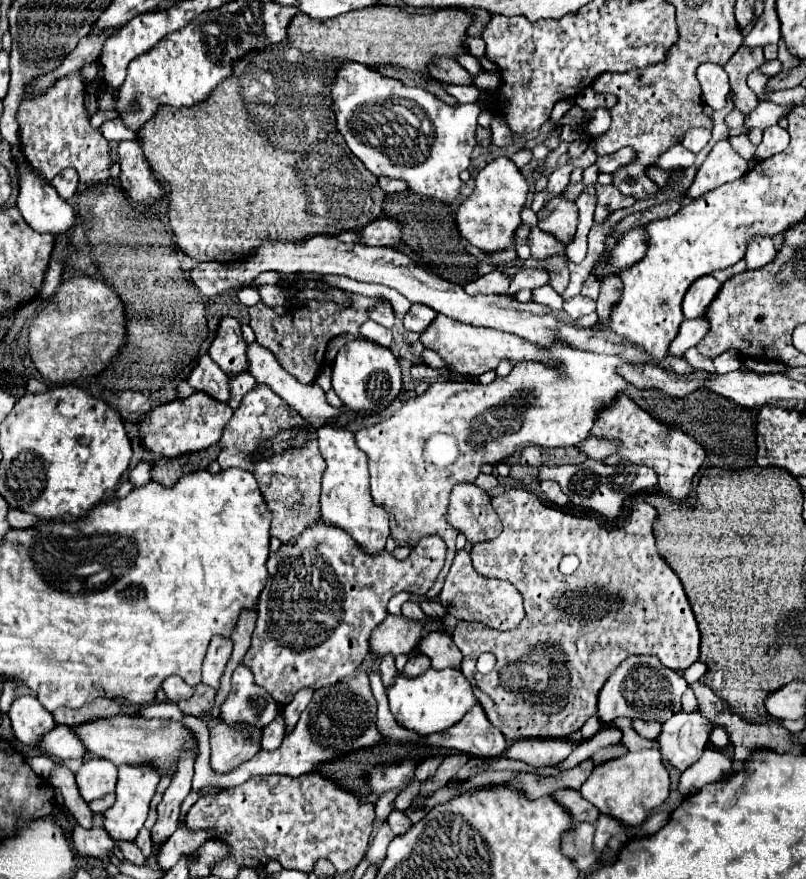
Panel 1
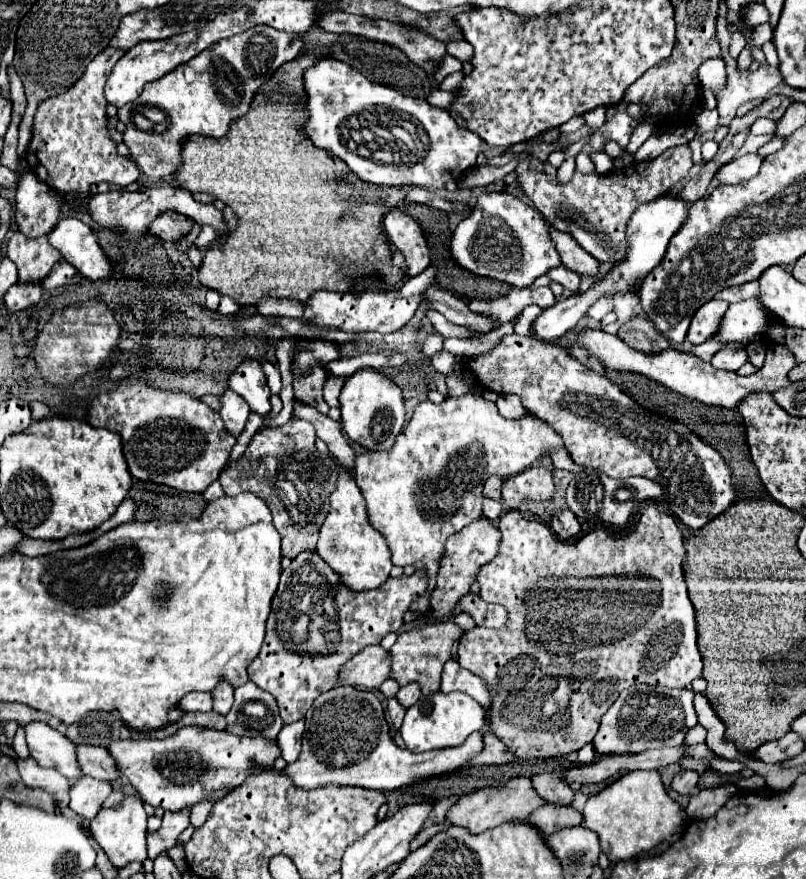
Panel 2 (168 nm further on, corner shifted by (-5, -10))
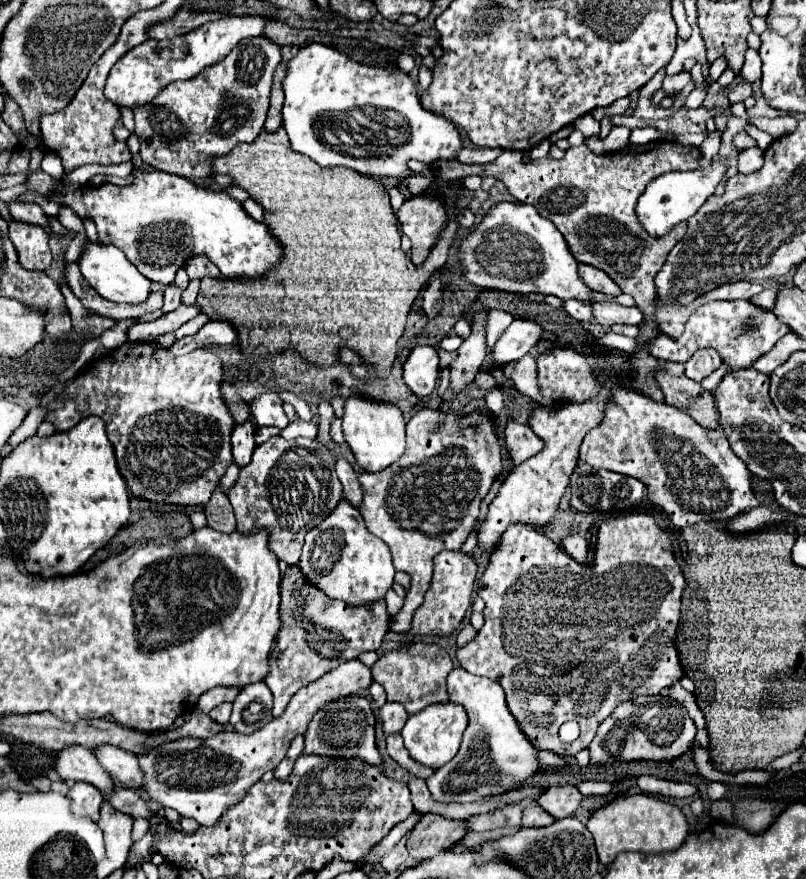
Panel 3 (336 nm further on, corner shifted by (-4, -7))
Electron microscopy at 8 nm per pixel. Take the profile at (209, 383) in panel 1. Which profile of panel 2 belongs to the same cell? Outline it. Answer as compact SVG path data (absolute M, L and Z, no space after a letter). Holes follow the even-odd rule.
M225 389L219 395L219 415L227 427L227 431L231 431L233 435L239 435L247 423L247 415L249 415L249 407L247 403L243 403L243 399L239 399L239 395L235 395L235 391Z

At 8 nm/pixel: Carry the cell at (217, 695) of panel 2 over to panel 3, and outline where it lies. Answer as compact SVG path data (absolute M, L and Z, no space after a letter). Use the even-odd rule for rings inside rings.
M224 702L224 704L216 706L216 708L210 712L210 718L212 718L214 722L218 722L218 724L226 724L228 718L230 718L230 712L232 712L232 704Z

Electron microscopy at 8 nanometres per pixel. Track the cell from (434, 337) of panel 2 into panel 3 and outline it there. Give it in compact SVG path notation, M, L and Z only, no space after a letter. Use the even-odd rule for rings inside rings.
M416 346L402 364L404 384L412 394L426 398L436 388L438 380L438 354L432 346Z

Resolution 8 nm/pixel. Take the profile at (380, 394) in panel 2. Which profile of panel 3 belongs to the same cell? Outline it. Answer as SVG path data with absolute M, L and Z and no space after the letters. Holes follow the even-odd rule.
M350 396L344 404L344 418L342 418L344 440L348 442L356 458L356 464L364 472L380 472L402 456L406 446L404 426L406 426L404 416L394 404L372 402L360 396Z

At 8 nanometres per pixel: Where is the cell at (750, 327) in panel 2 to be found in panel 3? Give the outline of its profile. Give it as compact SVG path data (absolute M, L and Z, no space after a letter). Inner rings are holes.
M766 288L764 292L760 292L758 296L754 296L754 298L750 298L750 300L752 300L754 304L758 304L760 308L770 310L770 308L774 308L776 296L778 296L778 290L776 290L776 288Z

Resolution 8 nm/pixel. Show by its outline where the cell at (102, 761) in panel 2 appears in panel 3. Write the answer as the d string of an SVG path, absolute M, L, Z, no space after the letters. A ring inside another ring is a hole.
M102 746L94 754L96 754L98 762L104 766L104 770L120 786L142 790L144 776L142 776L142 768L138 764L138 758L134 754L124 752L120 748L114 748L114 746Z

